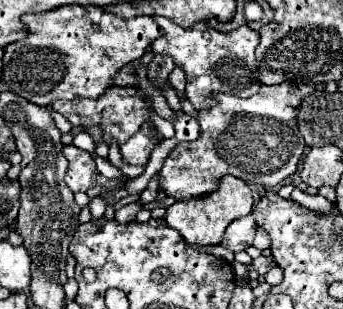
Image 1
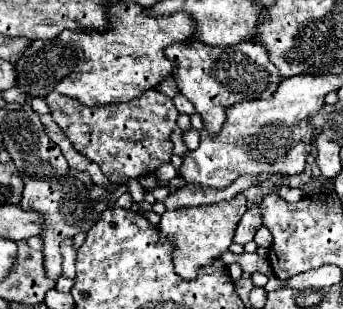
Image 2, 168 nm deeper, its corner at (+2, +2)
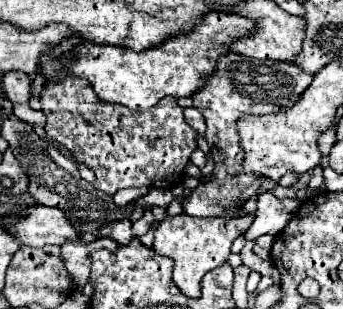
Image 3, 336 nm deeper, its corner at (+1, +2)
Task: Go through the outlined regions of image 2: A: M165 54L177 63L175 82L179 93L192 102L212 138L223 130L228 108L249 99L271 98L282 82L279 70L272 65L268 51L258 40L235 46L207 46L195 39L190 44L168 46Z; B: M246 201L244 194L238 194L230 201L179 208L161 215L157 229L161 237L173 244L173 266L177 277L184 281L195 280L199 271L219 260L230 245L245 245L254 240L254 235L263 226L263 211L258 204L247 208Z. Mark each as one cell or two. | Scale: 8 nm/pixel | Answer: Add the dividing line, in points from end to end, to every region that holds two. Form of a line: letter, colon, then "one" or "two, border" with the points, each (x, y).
A: one
B: two, border (247, 209), (243, 212), (235, 227), (232, 238), (233, 242)

